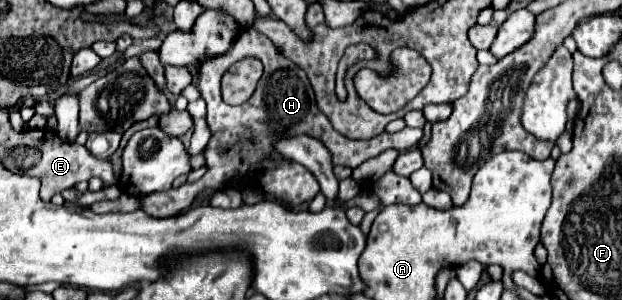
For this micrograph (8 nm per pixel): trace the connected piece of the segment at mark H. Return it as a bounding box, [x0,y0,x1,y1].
[142,28,422,218]

